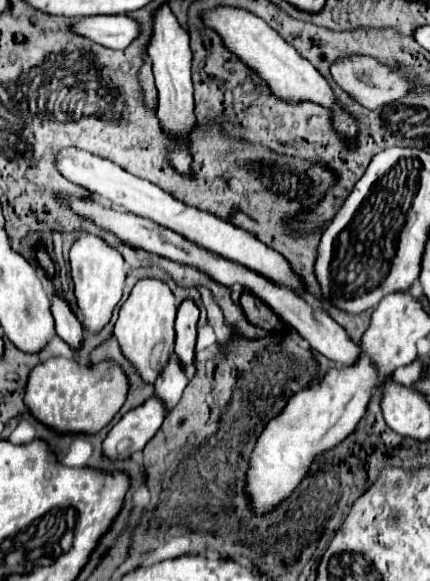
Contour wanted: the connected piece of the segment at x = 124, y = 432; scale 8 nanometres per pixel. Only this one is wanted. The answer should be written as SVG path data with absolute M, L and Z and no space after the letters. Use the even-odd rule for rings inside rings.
M151 396L141 406L123 414L123 418L111 428L103 442L103 452L109 458L127 458L145 448L145 444L155 436L167 416L165 404Z

